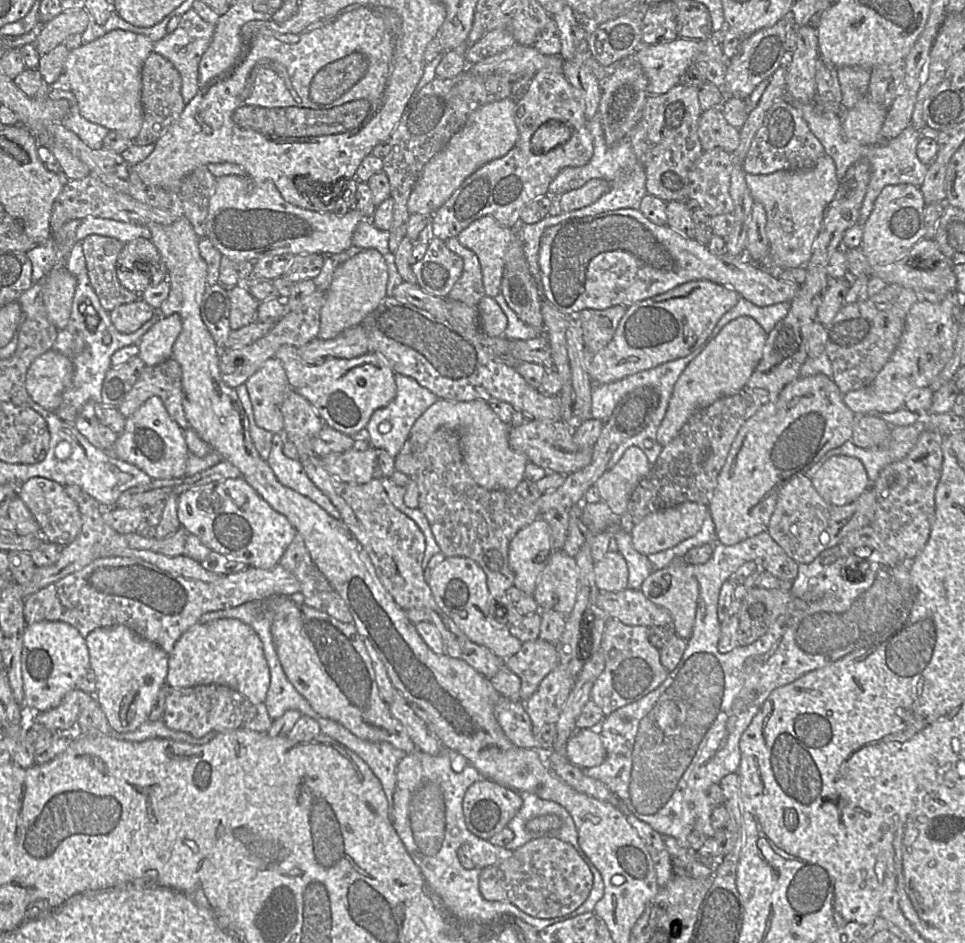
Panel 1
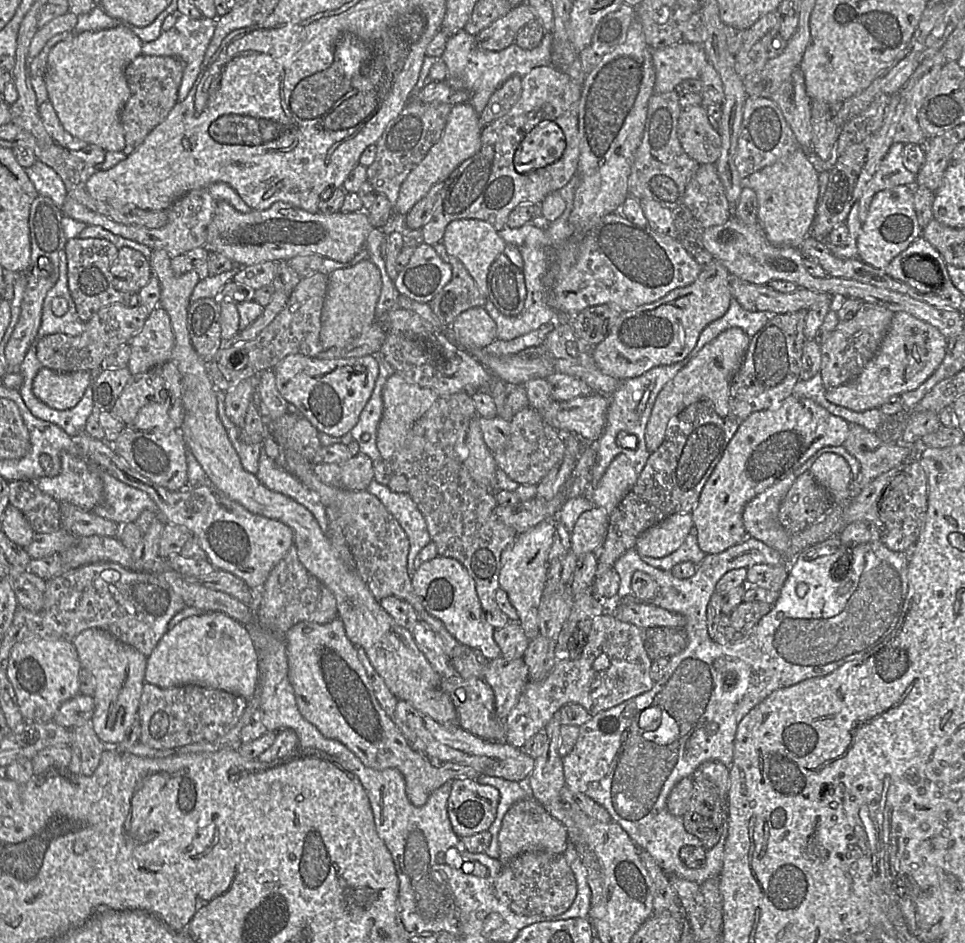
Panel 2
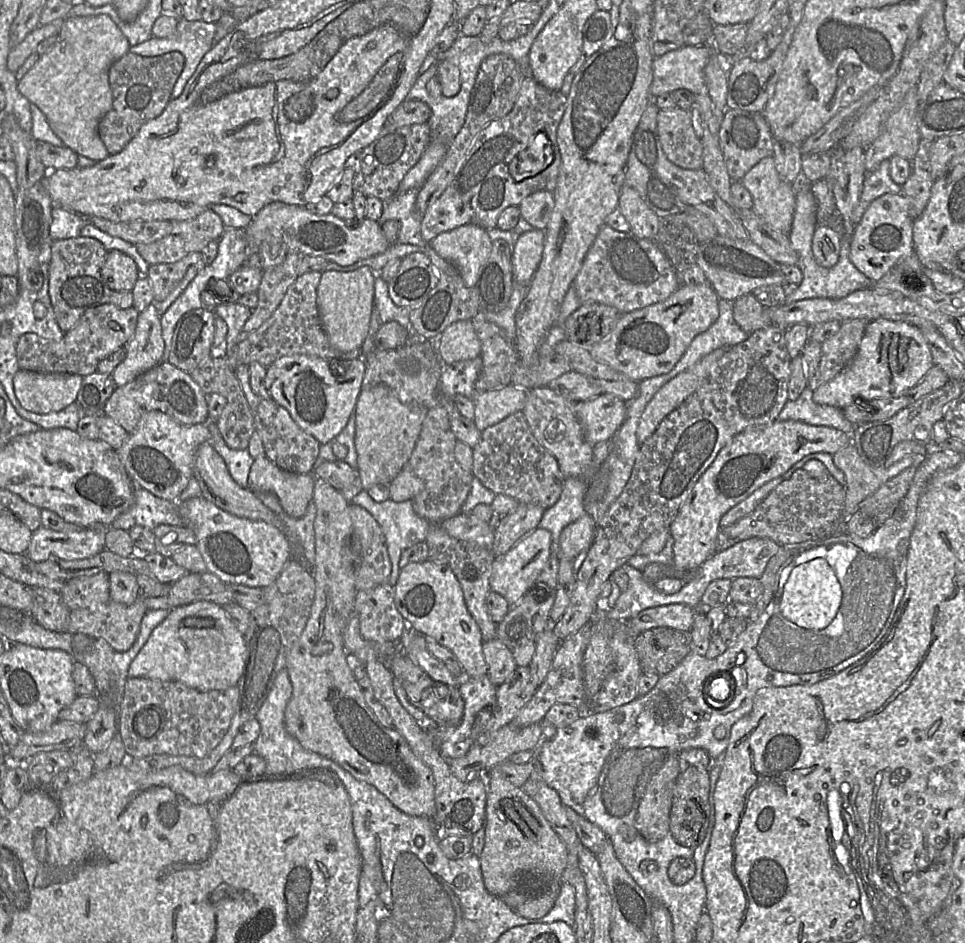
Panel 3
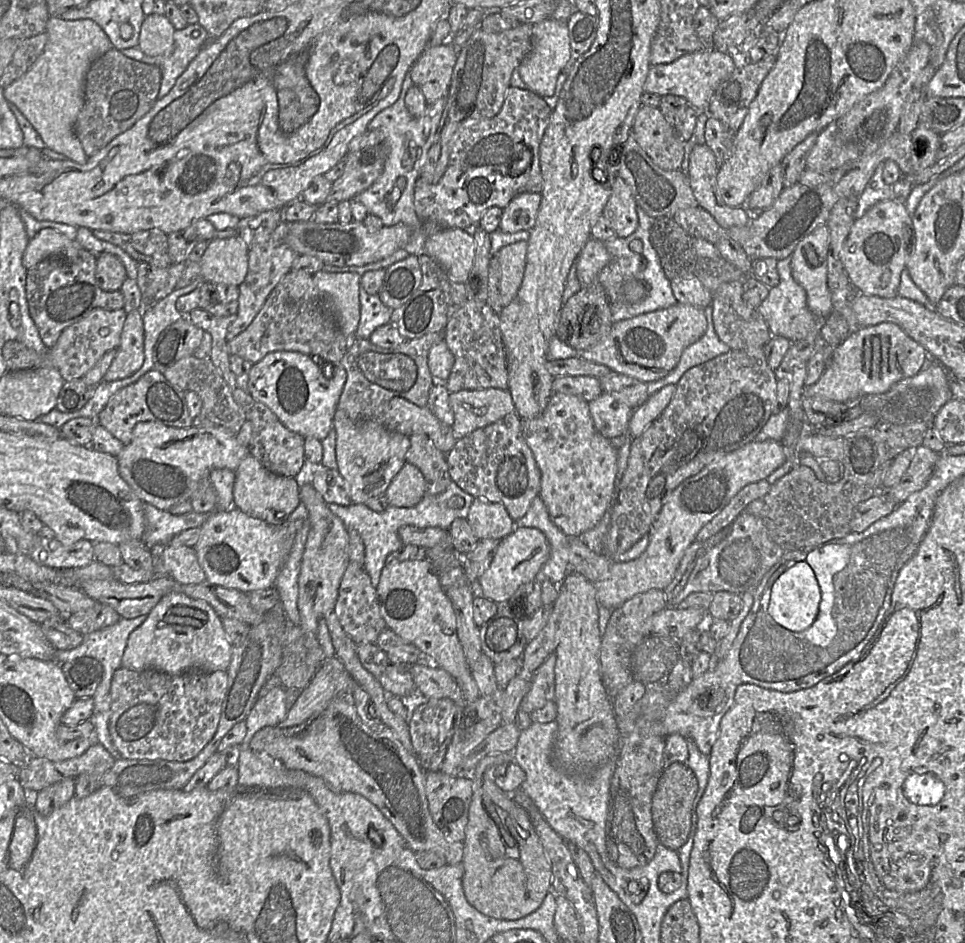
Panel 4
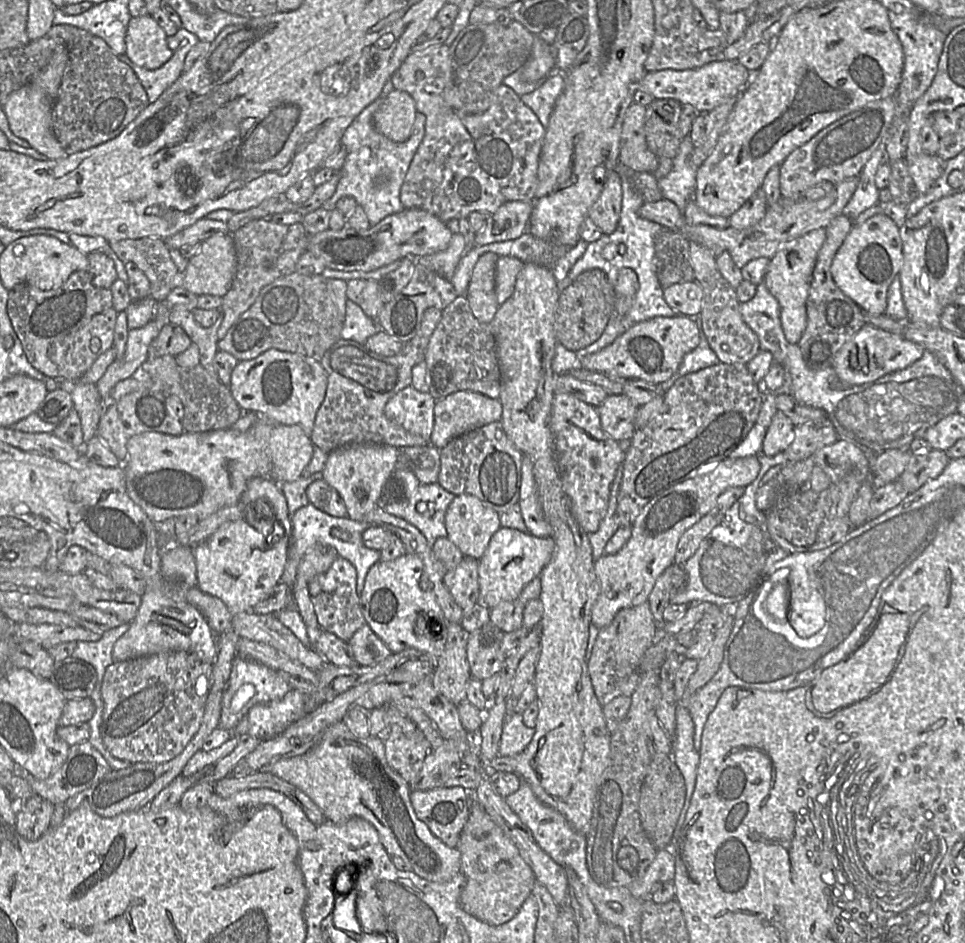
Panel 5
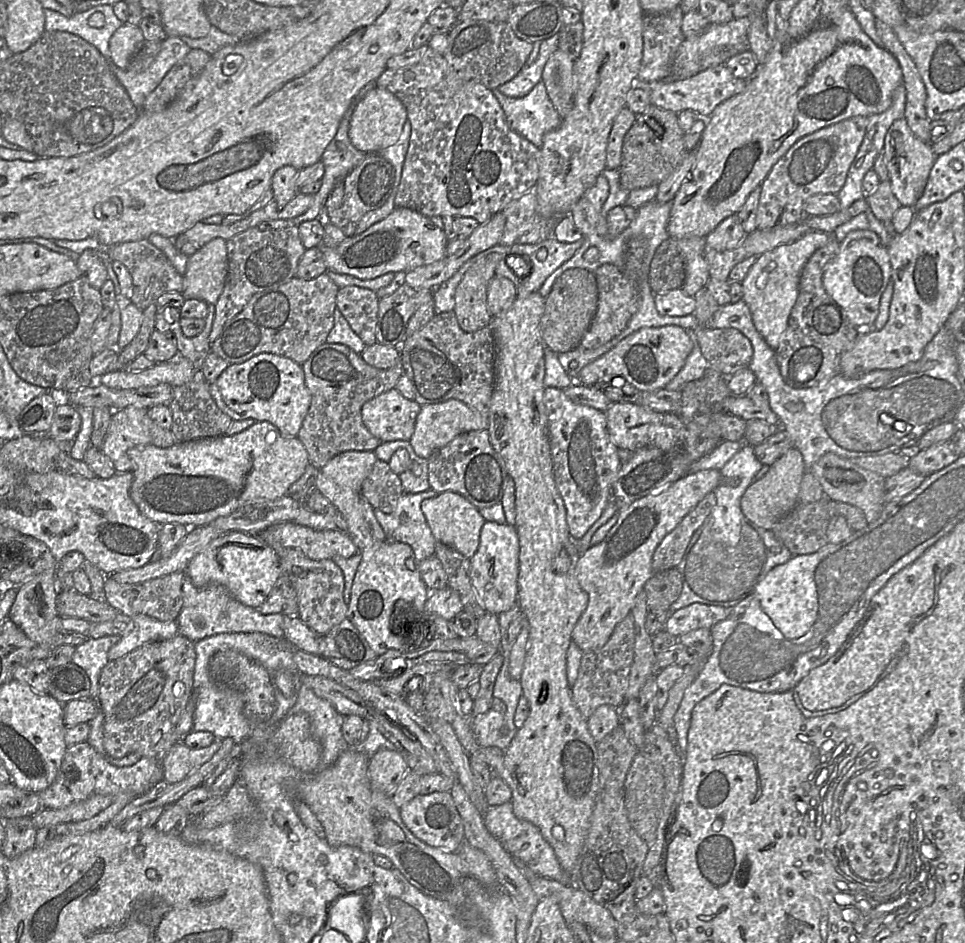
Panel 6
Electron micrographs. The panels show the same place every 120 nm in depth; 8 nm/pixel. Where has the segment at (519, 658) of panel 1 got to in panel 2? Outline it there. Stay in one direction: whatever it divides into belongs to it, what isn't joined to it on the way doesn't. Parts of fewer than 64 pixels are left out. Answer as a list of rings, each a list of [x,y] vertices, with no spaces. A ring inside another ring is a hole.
[[[500,656],[486,666],[483,680],[493,690],[497,716],[504,719],[517,705],[529,683],[528,667],[523,657],[508,659]]]

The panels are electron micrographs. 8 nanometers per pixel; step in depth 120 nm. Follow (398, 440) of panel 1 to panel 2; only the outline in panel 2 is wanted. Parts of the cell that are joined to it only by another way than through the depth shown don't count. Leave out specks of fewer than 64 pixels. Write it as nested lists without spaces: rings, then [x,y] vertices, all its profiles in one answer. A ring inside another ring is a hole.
[[[373,354],[379,361],[380,371],[376,380],[373,393],[363,408],[358,422],[350,430],[353,439],[360,444],[360,453],[366,454],[373,461],[381,460],[381,454],[377,448],[377,430],[383,414],[383,386],[396,370],[378,354]]]

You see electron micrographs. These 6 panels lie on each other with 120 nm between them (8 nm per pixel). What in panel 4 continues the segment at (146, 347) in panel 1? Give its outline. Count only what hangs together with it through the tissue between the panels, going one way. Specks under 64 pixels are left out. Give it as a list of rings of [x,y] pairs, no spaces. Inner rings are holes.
[[[134,310],[127,314],[121,333],[117,355],[107,370],[103,381],[113,382],[133,375],[143,365],[144,355],[144,312]]]

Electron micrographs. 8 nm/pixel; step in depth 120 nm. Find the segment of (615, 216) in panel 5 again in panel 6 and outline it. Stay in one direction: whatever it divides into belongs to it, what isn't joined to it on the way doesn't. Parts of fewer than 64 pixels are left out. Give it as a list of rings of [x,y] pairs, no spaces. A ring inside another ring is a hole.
[[[600,174],[594,185],[572,207],[569,215],[582,235],[607,233],[607,218],[603,216],[602,208],[608,195],[608,180]]]

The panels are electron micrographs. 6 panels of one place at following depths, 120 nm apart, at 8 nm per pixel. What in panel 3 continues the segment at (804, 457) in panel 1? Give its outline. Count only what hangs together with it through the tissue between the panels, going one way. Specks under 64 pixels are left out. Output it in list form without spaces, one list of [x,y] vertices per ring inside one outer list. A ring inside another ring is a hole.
[[[776,419],[736,435],[696,482],[668,527],[673,541],[674,567],[681,571],[696,571],[716,553],[720,520],[731,508],[765,483],[783,475],[804,456],[813,453],[833,455],[849,442],[850,436],[841,430],[794,420]]]

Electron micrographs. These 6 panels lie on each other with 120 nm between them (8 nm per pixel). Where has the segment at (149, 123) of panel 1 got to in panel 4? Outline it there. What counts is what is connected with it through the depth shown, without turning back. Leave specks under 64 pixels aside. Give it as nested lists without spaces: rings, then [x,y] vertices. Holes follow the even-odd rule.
[[[114,47],[91,64],[85,80],[84,105],[74,123],[74,132],[88,157],[151,110],[159,99],[161,80],[160,67],[129,58]]]

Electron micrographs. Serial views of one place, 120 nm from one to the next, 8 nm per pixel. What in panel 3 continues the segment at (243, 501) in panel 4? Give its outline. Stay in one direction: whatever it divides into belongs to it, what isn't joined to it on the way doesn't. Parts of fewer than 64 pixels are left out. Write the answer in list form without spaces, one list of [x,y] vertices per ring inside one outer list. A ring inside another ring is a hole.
[[[264,456],[254,459],[247,487],[257,495],[266,492],[275,494],[283,512],[297,519],[312,500],[314,479],[311,473],[283,470]]]

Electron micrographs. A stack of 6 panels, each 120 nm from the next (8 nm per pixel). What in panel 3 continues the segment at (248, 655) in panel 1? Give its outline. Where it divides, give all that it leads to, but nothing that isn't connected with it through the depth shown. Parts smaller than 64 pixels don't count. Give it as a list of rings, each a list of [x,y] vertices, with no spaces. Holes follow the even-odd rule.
[[[194,601],[169,610],[130,664],[128,676],[178,681],[201,692],[226,690],[237,686],[246,655],[244,635],[224,609],[212,602]]]

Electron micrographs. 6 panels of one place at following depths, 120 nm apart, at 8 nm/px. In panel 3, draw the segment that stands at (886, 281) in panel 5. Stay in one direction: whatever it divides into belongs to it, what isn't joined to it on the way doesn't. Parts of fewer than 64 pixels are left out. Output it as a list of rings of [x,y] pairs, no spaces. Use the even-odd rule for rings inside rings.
[[[885,194],[873,200],[855,226],[850,243],[850,260],[872,283],[880,280],[900,260],[913,253],[913,220],[904,194]]]

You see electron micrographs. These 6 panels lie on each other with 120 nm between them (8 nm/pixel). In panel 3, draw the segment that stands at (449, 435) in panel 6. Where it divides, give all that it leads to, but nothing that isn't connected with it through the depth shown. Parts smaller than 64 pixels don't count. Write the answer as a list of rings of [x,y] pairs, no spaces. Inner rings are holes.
[[[515,385],[476,392],[472,396],[474,402],[472,420],[476,427],[483,431],[515,412],[523,411],[526,398],[527,390]]]

